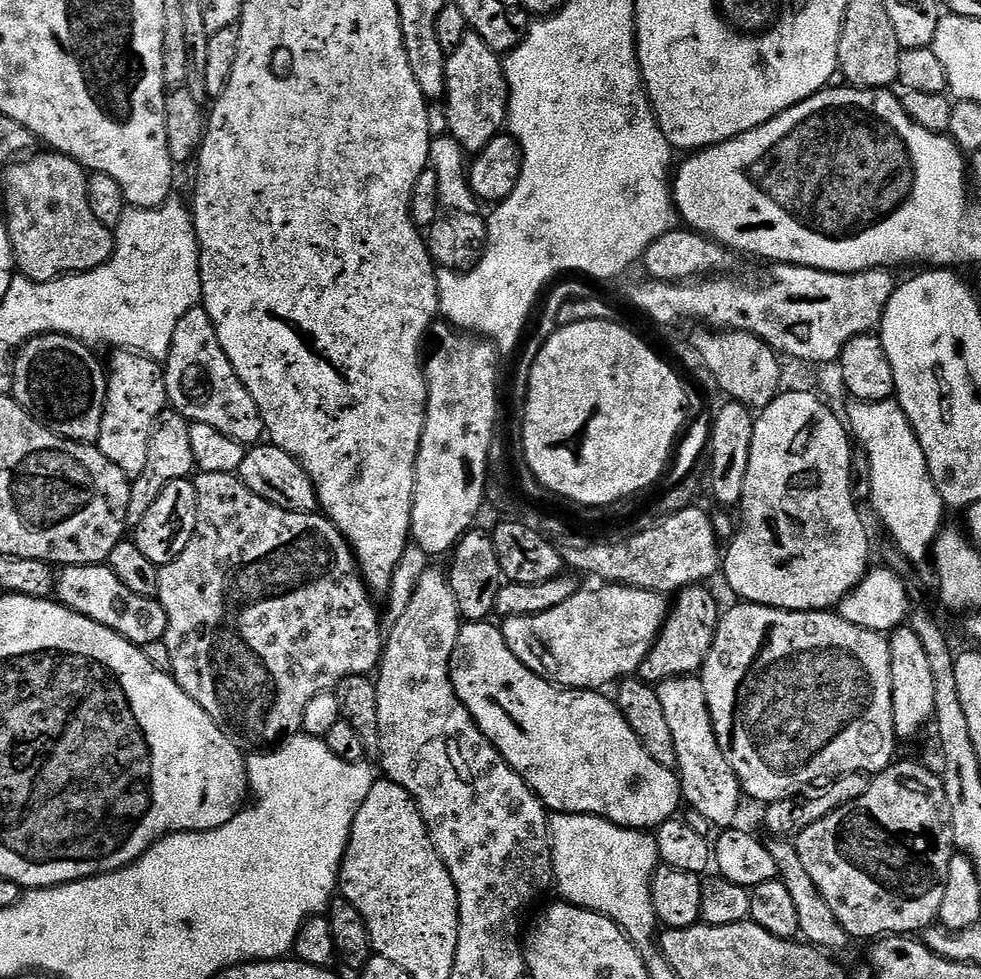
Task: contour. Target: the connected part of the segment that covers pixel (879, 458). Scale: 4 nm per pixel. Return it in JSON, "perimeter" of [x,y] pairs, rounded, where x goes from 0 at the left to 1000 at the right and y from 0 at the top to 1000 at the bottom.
{"perimeter":[[[912,408],[890,413],[875,409],[865,414],[863,432],[875,454],[877,448],[876,457],[885,466],[887,474],[887,515],[893,518],[902,541],[909,546],[909,552],[913,555],[910,556],[912,563],[927,574],[945,573],[950,555],[954,553],[960,538],[960,512],[950,486],[946,483],[944,464],[940,464],[940,456],[936,451],[934,440],[928,435],[924,423]]]}

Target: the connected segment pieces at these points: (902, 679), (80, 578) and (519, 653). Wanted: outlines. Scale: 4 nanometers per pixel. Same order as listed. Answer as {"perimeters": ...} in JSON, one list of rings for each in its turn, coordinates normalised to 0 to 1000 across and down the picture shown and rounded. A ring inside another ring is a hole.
{"perimeters":[[[[918,639],[904,651],[907,664],[907,701],[909,702],[909,720],[911,721],[911,746],[918,757],[930,756],[942,743],[947,743],[952,731],[952,692],[948,685],[948,672],[940,664],[940,652],[929,640]]],[[[75,576],[60,581],[57,589],[56,612],[72,625],[84,627],[112,644],[116,644],[133,657],[146,660],[167,653],[169,623],[162,612],[128,603],[124,594],[106,576]]],[[[617,596],[616,601],[586,605],[573,619],[543,629],[520,629],[513,634],[514,654],[520,664],[544,688],[562,695],[564,699],[580,705],[612,705],[615,699],[629,697],[651,687],[652,677],[669,655],[673,641],[681,630],[683,617],[674,606],[654,601],[637,600],[630,596]]]]}

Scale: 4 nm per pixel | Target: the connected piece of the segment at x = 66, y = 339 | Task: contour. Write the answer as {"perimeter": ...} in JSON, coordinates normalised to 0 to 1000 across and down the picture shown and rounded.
{"perimeter":[[[37,343],[19,356],[12,376],[10,403],[44,437],[81,454],[97,455],[102,448],[110,385],[93,354],[70,343]]]}

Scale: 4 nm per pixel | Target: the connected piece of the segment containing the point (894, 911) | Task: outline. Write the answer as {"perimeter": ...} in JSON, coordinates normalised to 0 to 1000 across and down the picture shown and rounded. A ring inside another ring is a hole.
{"perimeter":[[[926,776],[919,777],[918,780],[916,778],[906,780],[900,789],[892,790],[886,796],[885,806],[883,811],[879,811],[879,815],[871,815],[871,819],[862,819],[857,825],[851,825],[846,831],[842,831],[842,836],[822,844],[822,848],[818,848],[814,854],[810,855],[809,861],[813,868],[813,876],[818,876],[818,885],[822,885],[822,893],[826,893],[830,905],[834,905],[834,913],[842,917],[842,925],[850,930],[850,938],[854,938],[858,950],[862,950],[862,954],[870,961],[889,962],[894,958],[938,954],[955,943],[962,916],[962,904],[966,901],[968,880],[975,870],[975,861],[968,836],[968,819],[964,819],[961,796],[955,790],[953,793],[948,785],[941,784],[938,780],[929,780]]]}

